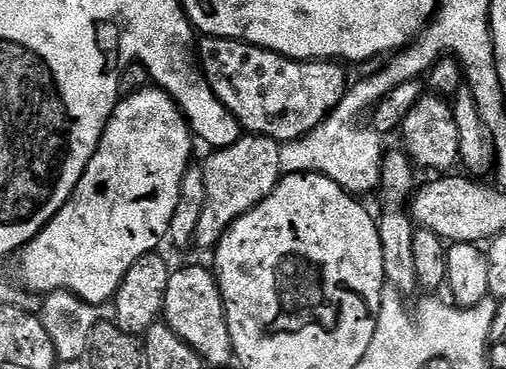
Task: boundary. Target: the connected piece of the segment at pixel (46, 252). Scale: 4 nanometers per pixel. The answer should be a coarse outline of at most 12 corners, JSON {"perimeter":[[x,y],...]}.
{"perimeter":[[167,91],[121,97],[19,255],[42,296],[111,303],[193,161]]}

